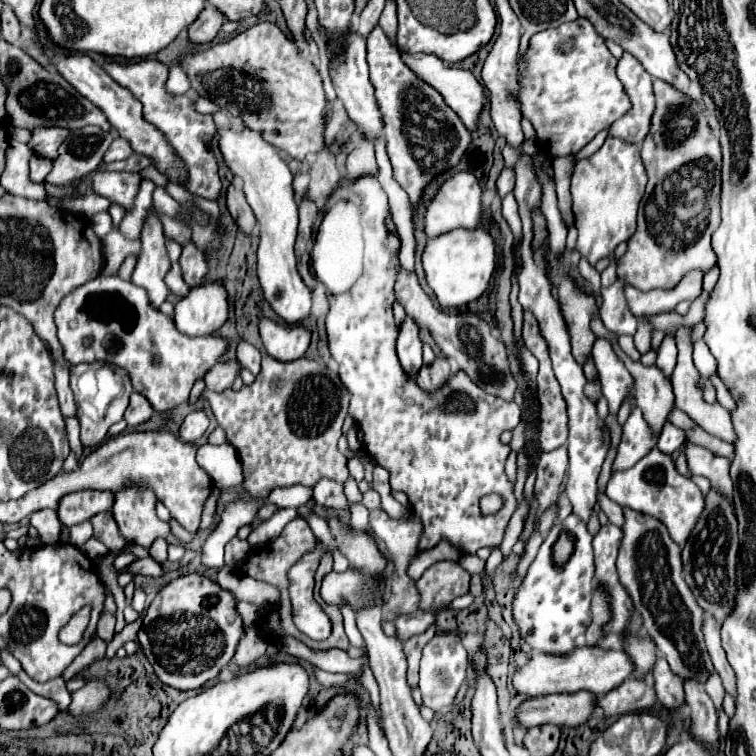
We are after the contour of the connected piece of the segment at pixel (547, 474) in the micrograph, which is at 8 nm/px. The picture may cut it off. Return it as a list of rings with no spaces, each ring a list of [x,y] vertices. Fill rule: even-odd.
[[[565,446],[553,450],[553,452],[543,452],[539,466],[537,466],[537,482],[535,482],[535,494],[539,500],[539,512],[537,516],[553,504],[553,500],[559,494],[559,488],[565,480],[565,470],[567,470],[567,452]]]

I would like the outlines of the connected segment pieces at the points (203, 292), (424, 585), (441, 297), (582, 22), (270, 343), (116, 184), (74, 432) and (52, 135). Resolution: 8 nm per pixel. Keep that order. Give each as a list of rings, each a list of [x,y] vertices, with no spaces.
[[[219,280],[199,284],[175,304],[177,328],[187,336],[209,336],[229,320],[229,296]]]
[[[437,562],[417,582],[419,610],[421,612],[441,612],[449,604],[469,592],[469,572],[465,572],[457,562]]]
[[[485,228],[453,230],[437,238],[429,238],[423,250],[423,268],[427,282],[443,308],[457,308],[481,298],[497,270],[497,242]]]
[[[577,18],[575,22],[561,24],[559,28],[537,32],[531,38],[531,46],[527,56],[519,58],[519,102],[521,114],[531,120],[537,132],[537,146],[543,154],[557,158],[579,152],[585,144],[589,144],[597,132],[609,128],[615,120],[619,120],[629,110],[629,98],[623,90],[621,80],[615,74],[617,58],[607,50],[603,38],[595,32],[593,24],[585,18]]]
[[[267,318],[259,322],[259,332],[267,354],[285,362],[305,356],[311,340],[311,332],[303,326],[279,326]]]
[[[99,172],[93,178],[93,192],[127,210],[133,206],[141,180],[143,178],[139,172]]]
[[[67,418],[65,419],[65,423],[71,451],[76,454],[76,457],[79,460],[83,452],[83,445],[80,441],[79,421],[76,418]]]
[[[35,128],[31,132],[31,140],[29,140],[29,148],[41,156],[41,158],[49,158],[55,160],[57,158],[57,150],[63,144],[63,140],[69,136],[67,128]]]

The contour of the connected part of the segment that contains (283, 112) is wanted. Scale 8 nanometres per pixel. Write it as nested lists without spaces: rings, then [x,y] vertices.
[[[261,22],[245,32],[219,42],[203,52],[193,52],[179,56],[181,66],[185,68],[185,74],[189,76],[191,88],[209,100],[223,100],[223,106],[249,126],[253,130],[261,130],[263,138],[277,146],[279,150],[287,152],[295,160],[305,160],[307,154],[317,154],[325,148],[323,142],[323,130],[325,130],[325,120],[323,120],[323,108],[325,108],[325,92],[321,86],[321,76],[317,68],[305,60],[295,42],[289,40],[275,24],[271,22]]]

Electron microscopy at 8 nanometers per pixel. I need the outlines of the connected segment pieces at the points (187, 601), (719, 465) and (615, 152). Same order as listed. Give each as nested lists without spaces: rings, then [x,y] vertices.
[[[187,574],[185,578],[177,578],[169,582],[151,602],[147,614],[143,618],[143,626],[139,630],[139,642],[145,650],[147,660],[151,662],[157,678],[173,686],[177,690],[193,690],[201,688],[209,680],[215,680],[223,666],[231,662],[235,656],[237,644],[243,638],[243,618],[237,612],[237,598],[233,592],[221,588],[217,582],[201,576],[201,574]]]
[[[685,442],[685,458],[687,458],[691,474],[701,474],[701,476],[709,478],[711,486],[719,488],[727,498],[731,498],[733,486],[731,486],[731,478],[729,478],[727,460],[723,460],[721,456],[715,456],[707,448],[701,448],[691,442]]]
[[[609,136],[593,156],[577,162],[571,178],[573,214],[579,228],[577,252],[581,252],[591,266],[595,266],[601,258],[611,256],[615,248],[621,242],[627,242],[637,230],[637,210],[645,194],[645,184],[647,172],[639,146],[625,144],[613,136]]]

